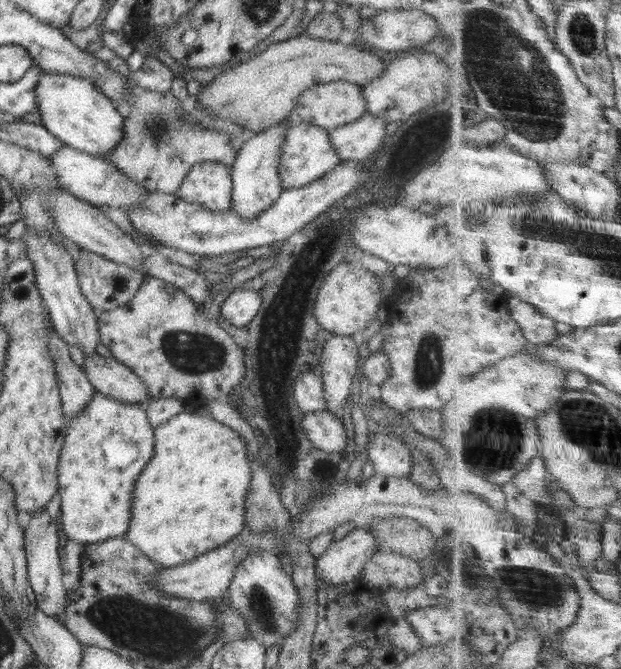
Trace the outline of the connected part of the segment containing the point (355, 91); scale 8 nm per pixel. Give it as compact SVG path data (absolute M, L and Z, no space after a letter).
M335 80L302 91L293 117L328 131L360 118L366 113L365 106L366 99L361 93L360 86L352 84L350 81Z

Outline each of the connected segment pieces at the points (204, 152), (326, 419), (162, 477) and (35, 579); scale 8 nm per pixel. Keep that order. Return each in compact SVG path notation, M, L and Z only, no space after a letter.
M132 83L130 113L123 124L122 142L105 156L120 172L146 187L148 191L175 194L180 190L184 177L194 164L219 162L231 168L235 150L231 138L222 131L205 129L202 125L185 123L182 110L177 111L180 101L172 93L163 93L142 88Z
M325 410L304 413L302 427L316 449L330 454L344 454L347 446L346 431L336 416Z
M182 412L154 429L154 456L133 490L130 528L124 535L163 568L175 567L214 550L247 530L245 498L251 481L250 452L236 430L210 415Z
M42 508L38 512L31 514L28 529L24 531L24 550L27 558L27 577L30 588L34 591L37 606L41 608L48 616L59 619L59 616L65 611L69 601L64 583L62 583L62 565L58 551L60 549L60 537L58 535L58 520L49 516L48 511Z

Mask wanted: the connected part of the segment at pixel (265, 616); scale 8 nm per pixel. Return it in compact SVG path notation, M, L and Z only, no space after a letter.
M252 549L239 564L229 584L229 600L242 615L250 636L266 647L280 648L281 642L293 631L298 618L301 596L292 576L282 569L282 562L272 551Z

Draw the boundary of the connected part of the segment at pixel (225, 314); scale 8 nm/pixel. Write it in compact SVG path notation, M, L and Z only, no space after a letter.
M244 288L231 289L231 293L220 307L222 323L235 326L246 326L261 307L261 294Z

